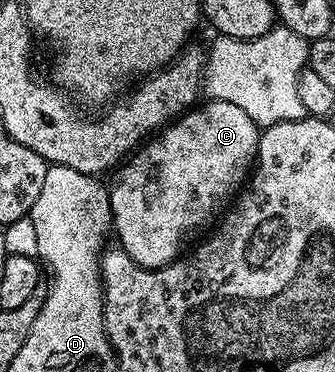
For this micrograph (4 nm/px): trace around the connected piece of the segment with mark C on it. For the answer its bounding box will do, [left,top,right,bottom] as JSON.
[110,99,260,268]

